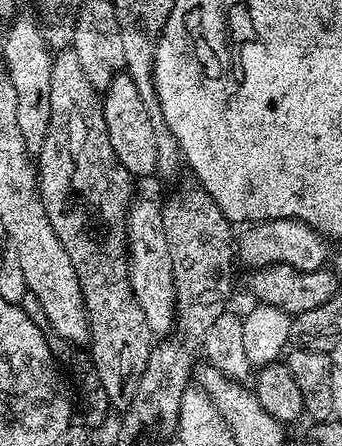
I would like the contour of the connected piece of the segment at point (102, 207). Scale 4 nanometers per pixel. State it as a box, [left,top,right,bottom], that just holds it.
[36,48,152,411]

